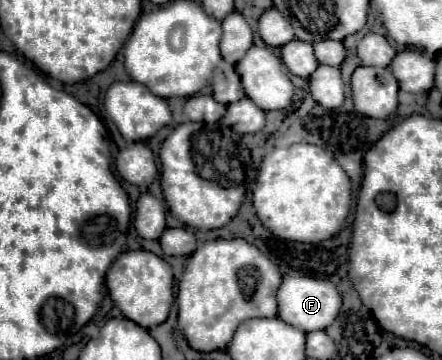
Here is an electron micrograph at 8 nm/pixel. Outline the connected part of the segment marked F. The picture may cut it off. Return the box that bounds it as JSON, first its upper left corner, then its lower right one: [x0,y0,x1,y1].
[277,277,341,333]

